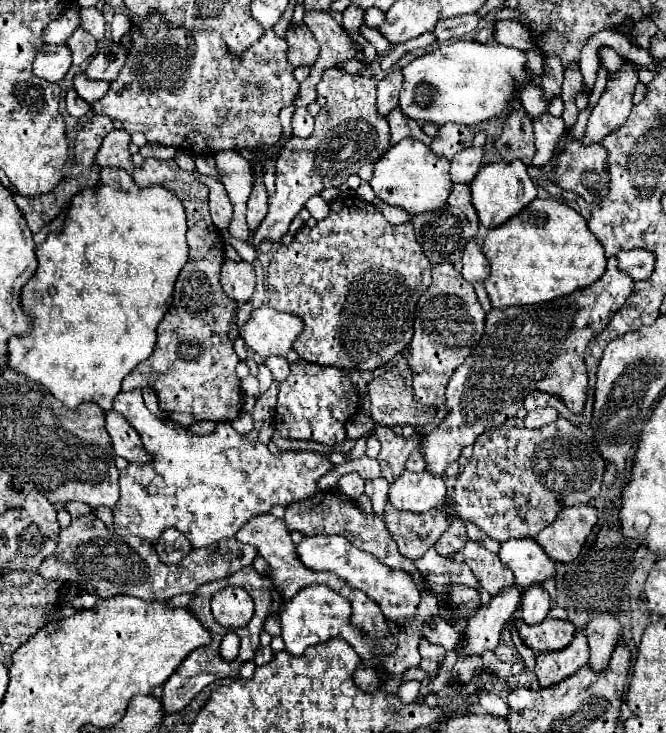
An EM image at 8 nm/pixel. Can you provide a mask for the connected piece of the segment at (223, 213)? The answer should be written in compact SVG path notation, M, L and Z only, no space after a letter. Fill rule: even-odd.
M194 171L196 179L200 179L210 189L210 217L218 229L226 229L232 219L232 205L228 203L228 195L224 191L224 185L216 177L202 175L200 171Z

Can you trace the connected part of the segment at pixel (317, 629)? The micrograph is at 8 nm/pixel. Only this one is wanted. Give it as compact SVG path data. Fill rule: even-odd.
M310 585L298 591L298 595L294 599L288 599L284 603L284 609L280 611L280 627L282 627L282 639L286 643L286 649L292 655L302 655L306 647L324 643L332 637L342 637L346 639L356 651L362 651L362 663L360 663L360 671L354 673L356 685L362 691L376 691L378 687L378 673L376 673L376 659L374 659L374 651L388 651L394 653L396 651L396 637L388 637L388 639L368 639L366 635L362 635L356 627L350 625L350 601L344 599L342 595L338 595L336 591L332 591L328 585Z

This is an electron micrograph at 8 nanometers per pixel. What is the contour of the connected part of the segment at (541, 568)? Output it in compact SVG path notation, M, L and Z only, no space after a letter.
M508 539L502 543L498 557L514 571L516 585L522 589L556 575L556 563L546 557L534 539Z

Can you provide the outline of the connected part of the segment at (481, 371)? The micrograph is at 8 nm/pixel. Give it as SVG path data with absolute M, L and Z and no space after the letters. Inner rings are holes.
M610 257L606 273L596 283L580 291L574 291L572 295L566 295L566 297L560 297L548 303L538 303L538 305L492 309L486 315L486 327L484 327L484 335L480 343L474 347L468 359L454 371L448 383L446 407L450 409L450 413L430 435L422 439L420 453L422 453L422 459L426 461L426 471L432 475L444 475L446 465L458 459L464 445L472 445L476 437L482 435L486 429L504 425L506 419L514 417L518 407L524 405L524 397L530 391L556 393L564 399L564 403L574 413L580 413L586 401L586 393L588 393L584 349L588 341L596 337L610 323L612 315L626 303L626 299L632 293L632 287L634 287L634 279L618 267L616 257Z

